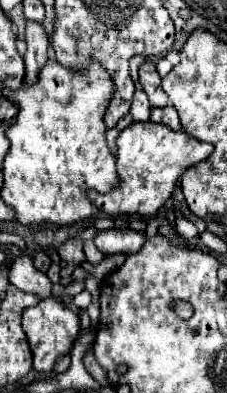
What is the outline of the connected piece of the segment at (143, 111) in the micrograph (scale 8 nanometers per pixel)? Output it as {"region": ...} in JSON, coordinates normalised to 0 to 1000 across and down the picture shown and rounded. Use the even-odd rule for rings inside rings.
{"region":[[[599,232],[590,237],[590,252],[581,252],[581,277],[573,277],[573,293],[590,308],[652,308],[661,303],[661,257],[643,247],[634,232]]]}

